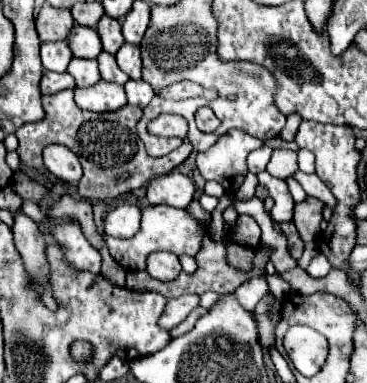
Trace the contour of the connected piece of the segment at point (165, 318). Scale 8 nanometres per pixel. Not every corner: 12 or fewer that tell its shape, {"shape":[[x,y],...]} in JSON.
{"shape":[[199,295],[169,299],[159,327],[173,329],[197,305]]}

